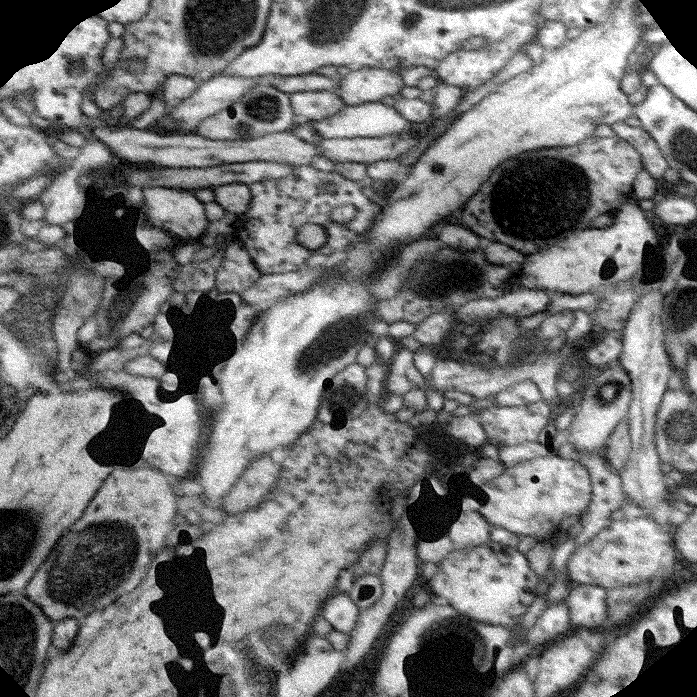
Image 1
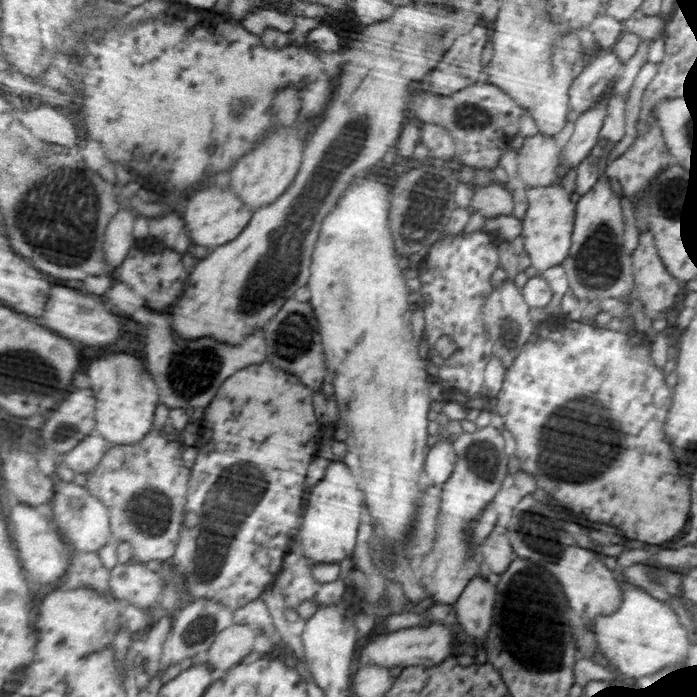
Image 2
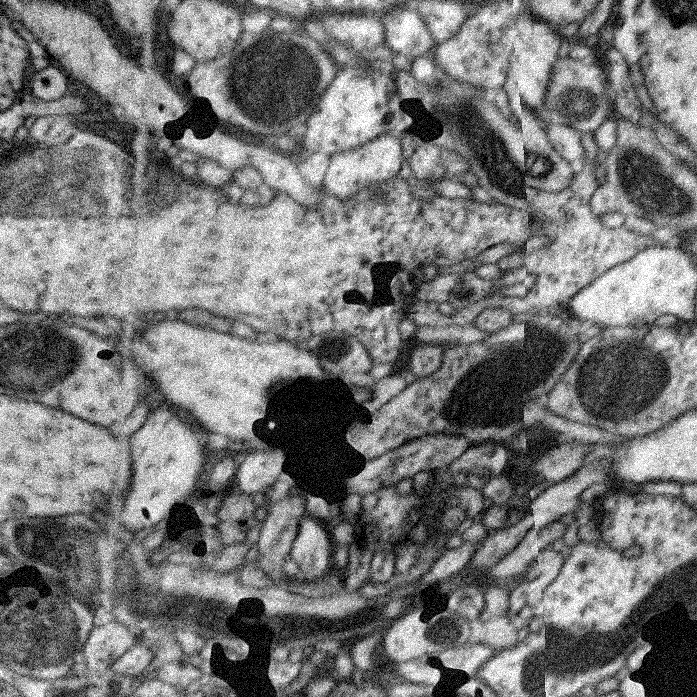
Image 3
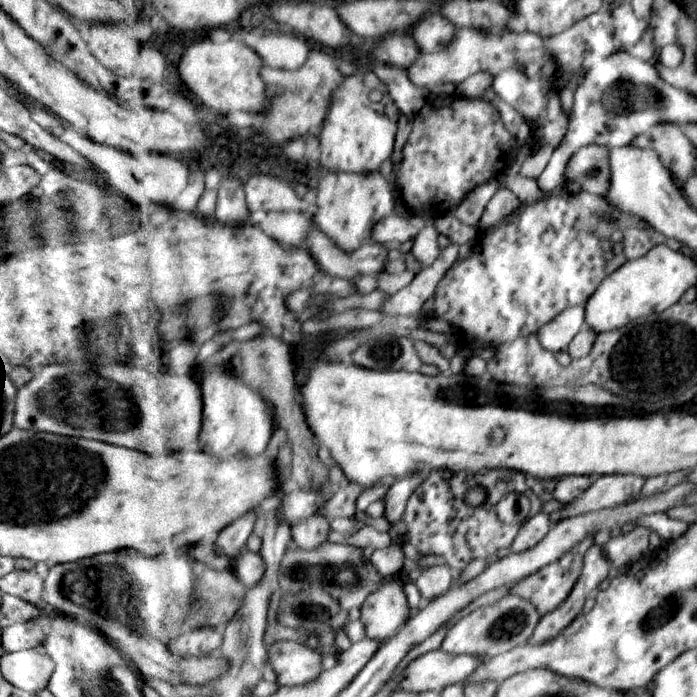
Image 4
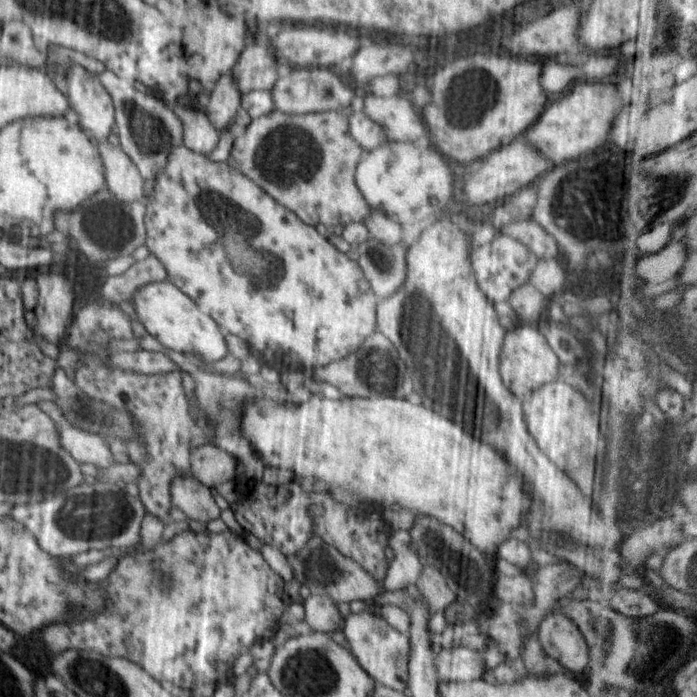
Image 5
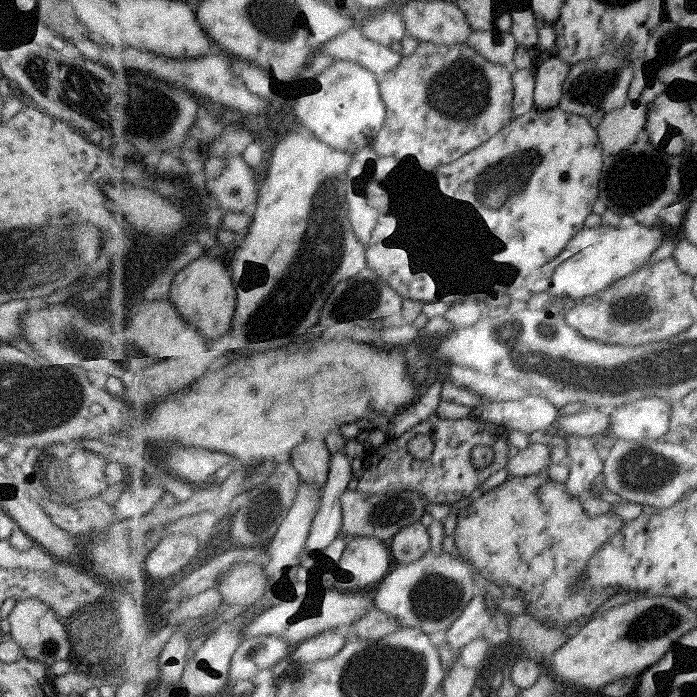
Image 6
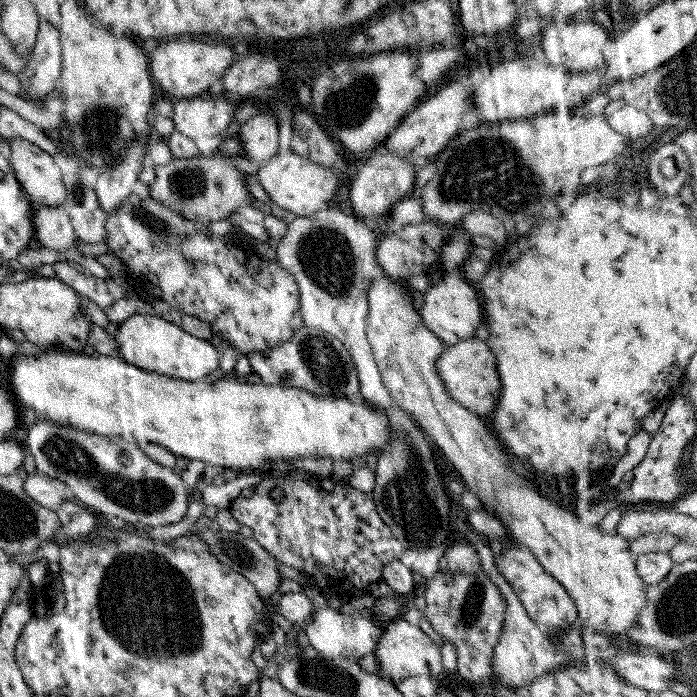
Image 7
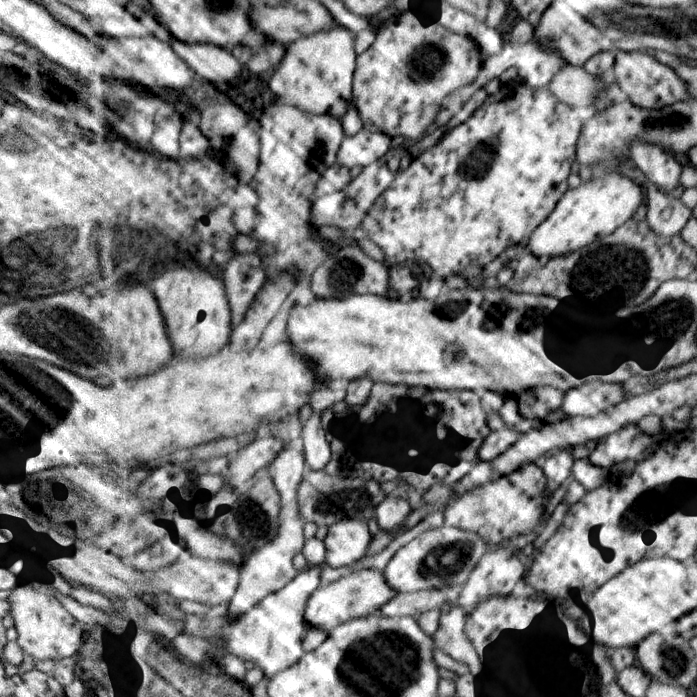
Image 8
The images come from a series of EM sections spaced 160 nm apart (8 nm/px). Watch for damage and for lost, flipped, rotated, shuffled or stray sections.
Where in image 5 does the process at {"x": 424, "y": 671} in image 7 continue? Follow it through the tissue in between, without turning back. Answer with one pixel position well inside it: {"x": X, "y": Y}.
{"x": 461, "y": 664}

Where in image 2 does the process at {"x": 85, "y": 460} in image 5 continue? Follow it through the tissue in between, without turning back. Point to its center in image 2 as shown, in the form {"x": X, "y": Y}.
{"x": 475, "y": 612}

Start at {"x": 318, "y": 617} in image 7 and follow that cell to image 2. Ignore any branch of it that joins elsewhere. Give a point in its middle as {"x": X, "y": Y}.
{"x": 547, "y": 234}

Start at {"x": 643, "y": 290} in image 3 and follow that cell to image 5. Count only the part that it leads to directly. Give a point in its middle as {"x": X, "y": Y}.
{"x": 171, "y": 320}

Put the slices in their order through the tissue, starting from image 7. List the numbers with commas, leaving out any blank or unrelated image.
7, 2, 5, 6, 8, 4, 1, 3

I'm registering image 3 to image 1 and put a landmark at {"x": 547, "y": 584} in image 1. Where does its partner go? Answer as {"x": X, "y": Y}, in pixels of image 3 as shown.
{"x": 406, "y": 81}

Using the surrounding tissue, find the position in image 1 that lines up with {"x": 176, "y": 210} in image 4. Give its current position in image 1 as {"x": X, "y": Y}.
{"x": 293, "y": 635}

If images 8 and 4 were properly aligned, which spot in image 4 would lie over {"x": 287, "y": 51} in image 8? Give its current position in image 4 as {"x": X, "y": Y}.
{"x": 334, "y": 131}

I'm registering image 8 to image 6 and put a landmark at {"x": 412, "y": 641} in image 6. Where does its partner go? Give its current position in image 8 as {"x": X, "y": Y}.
{"x": 410, "y": 624}

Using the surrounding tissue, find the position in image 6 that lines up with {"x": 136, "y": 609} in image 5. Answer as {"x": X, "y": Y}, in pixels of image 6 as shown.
{"x": 602, "y": 558}

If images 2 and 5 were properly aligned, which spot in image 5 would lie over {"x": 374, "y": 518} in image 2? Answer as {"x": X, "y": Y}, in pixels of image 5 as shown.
{"x": 176, "y": 370}

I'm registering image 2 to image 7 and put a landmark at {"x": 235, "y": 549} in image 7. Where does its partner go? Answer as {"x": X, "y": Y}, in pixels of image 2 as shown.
{"x": 503, "y": 374}

